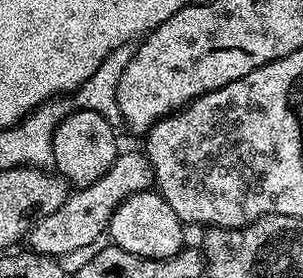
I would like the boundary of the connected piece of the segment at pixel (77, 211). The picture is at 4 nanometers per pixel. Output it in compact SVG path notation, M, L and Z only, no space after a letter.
M139 149L117 153L114 164L106 168L103 176L98 176L94 184L73 189L68 195L66 204L58 208L45 218L37 217L33 227L28 232L27 245L37 254L61 256L72 254L75 250L84 250L87 246L95 247L102 235L107 231L114 212L130 196L142 193L143 190L152 190L154 179L152 166L148 163L147 154Z

